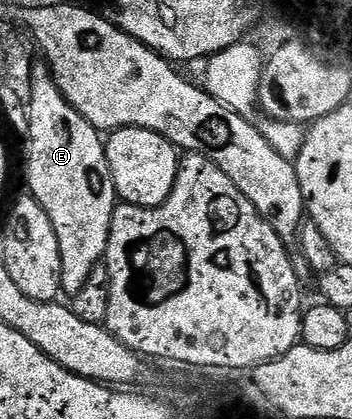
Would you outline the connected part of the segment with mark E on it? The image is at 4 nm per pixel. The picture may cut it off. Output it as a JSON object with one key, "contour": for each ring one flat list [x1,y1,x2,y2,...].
{"contour":[[45,61,34,62,28,70,29,99,27,95,27,110,29,114,29,129,27,139,30,139,29,161,27,163,27,183,30,196,33,196,44,207,49,215,53,229,57,232,57,243,61,252,61,291,69,297,85,285,89,275,106,256,108,233,111,230,112,215,115,213,117,194,109,171,106,144,100,130,88,123,85,118,67,101,56,83,50,64]]}

